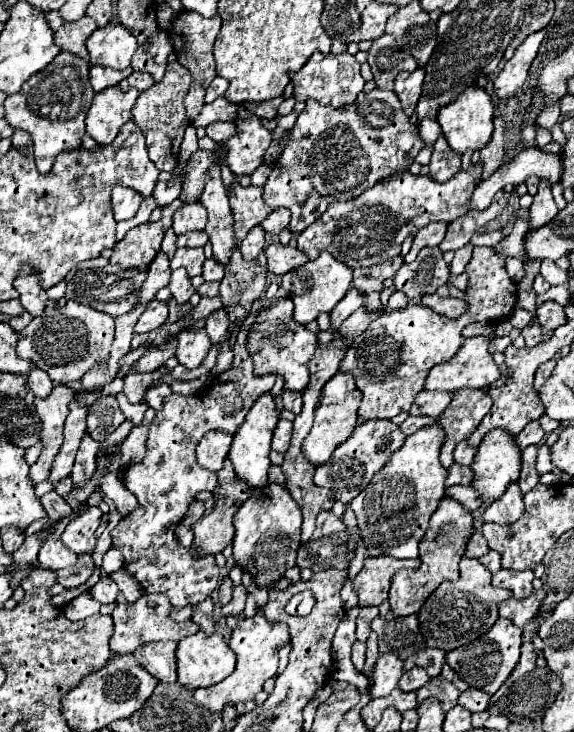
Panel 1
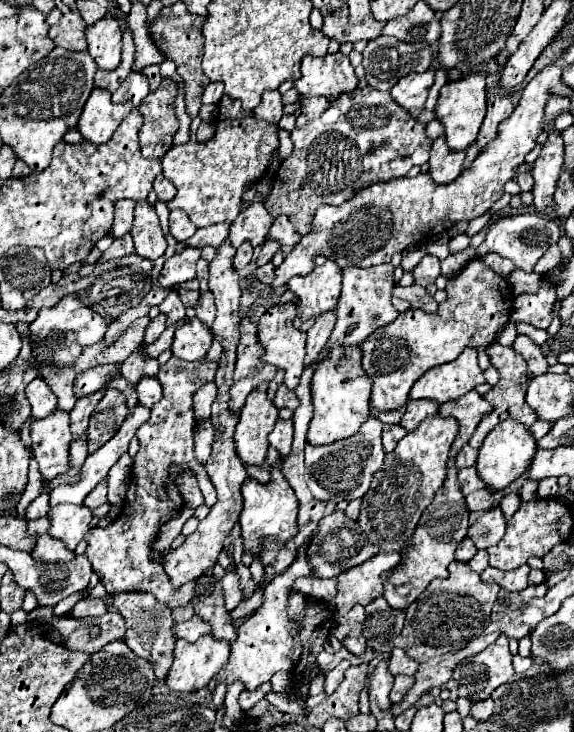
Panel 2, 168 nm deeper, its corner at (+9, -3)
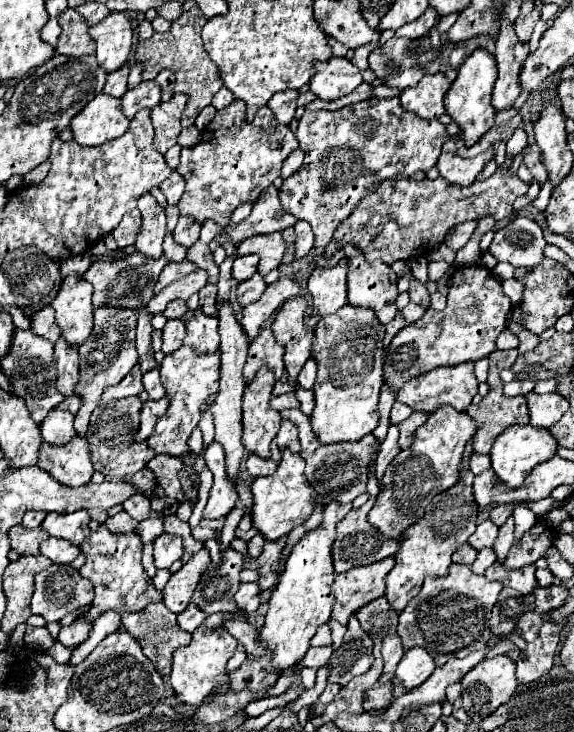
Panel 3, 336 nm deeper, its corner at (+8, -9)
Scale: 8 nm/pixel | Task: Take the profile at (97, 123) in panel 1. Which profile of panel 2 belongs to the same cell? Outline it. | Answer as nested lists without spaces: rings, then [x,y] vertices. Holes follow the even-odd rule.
[[[94,89],[86,101],[86,107],[78,119],[76,129],[90,143],[106,143],[124,117],[132,111],[132,105],[116,105],[110,101],[110,91]]]

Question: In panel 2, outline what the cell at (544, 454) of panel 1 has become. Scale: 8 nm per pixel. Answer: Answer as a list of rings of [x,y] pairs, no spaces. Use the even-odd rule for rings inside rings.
[[[526,479],[526,481],[524,481],[524,485],[518,489],[518,497],[522,499],[522,503],[526,503],[526,501],[532,501],[532,499],[534,499],[536,491],[538,491],[538,483],[536,483],[536,481]]]

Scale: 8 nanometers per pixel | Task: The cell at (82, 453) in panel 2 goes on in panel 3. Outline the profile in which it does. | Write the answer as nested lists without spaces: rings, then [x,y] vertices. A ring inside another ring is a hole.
[[[105,307],[95,309],[95,327],[91,337],[79,347],[79,383],[75,387],[75,393],[81,395],[83,405],[79,413],[75,415],[75,431],[79,435],[85,435],[89,417],[93,409],[99,405],[101,393],[105,387],[119,383],[137,363],[137,349],[135,349],[135,327],[137,327],[137,311],[129,309],[117,309],[117,307]]]

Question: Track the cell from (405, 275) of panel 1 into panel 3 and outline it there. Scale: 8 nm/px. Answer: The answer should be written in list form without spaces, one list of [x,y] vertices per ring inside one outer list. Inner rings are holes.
[[[429,261],[427,267],[429,267],[429,279],[431,281],[439,281],[445,275],[445,271],[449,269],[449,265],[445,261]]]

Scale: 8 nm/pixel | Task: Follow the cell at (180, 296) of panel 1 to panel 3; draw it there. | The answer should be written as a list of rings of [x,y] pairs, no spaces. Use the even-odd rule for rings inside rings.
[[[167,319],[163,329],[163,353],[173,353],[183,345],[185,337],[185,321],[183,319]]]

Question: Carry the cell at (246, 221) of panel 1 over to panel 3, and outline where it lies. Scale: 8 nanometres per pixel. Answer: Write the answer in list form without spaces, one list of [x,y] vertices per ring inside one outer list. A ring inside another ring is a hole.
[[[277,233],[277,235],[253,235],[237,247],[237,257],[249,255],[249,253],[259,255],[259,271],[263,275],[267,275],[271,269],[279,267],[281,257],[285,253],[285,241],[283,241],[281,233]]]

